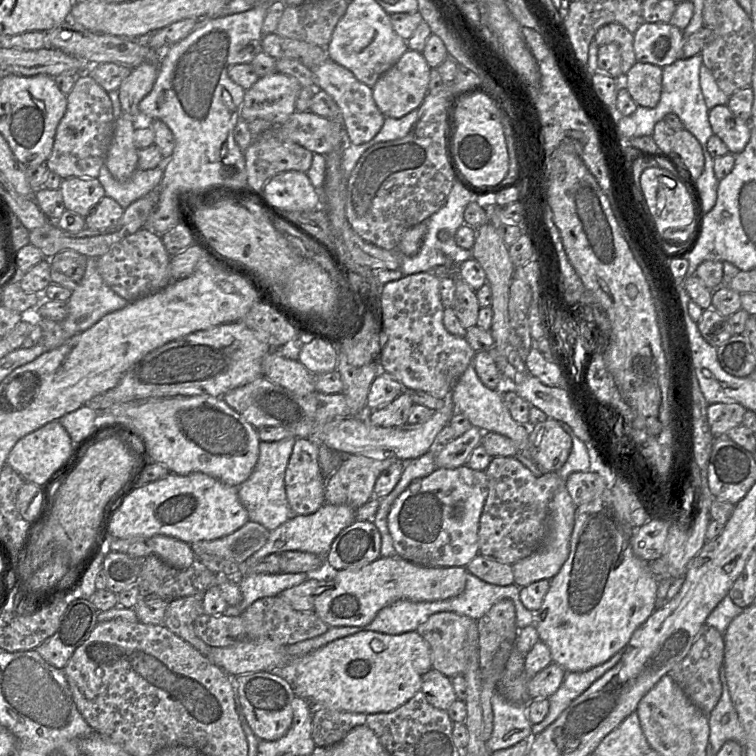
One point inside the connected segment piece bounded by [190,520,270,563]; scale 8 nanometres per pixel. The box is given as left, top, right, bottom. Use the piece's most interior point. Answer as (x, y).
(240, 545)

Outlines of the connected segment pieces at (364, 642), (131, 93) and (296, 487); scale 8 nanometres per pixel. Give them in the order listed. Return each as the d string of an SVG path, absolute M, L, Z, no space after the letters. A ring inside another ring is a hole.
M362 631L337 639L294 660L291 660L287 655L285 647L273 641L242 642L223 648L210 646L206 657L230 676L236 677L255 672L272 672L283 677L291 684L296 696L312 704L313 714L314 709L317 707L363 714L393 711L421 691L423 676L433 668L429 645L417 631L401 635Z
M143 63L132 68L130 75L118 88L122 113L128 115L133 122L143 120L139 111L139 103L151 92L157 75L157 65Z
M297 438L285 474L285 491L296 516L309 515L325 504L327 482L318 462L318 442Z

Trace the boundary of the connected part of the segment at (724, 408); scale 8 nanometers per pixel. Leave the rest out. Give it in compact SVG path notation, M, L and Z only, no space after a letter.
M714 403L707 406L707 420L714 438L742 424L746 408L739 403Z

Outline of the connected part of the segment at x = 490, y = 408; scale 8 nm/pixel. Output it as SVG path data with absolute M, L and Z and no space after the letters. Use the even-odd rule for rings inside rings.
M473 364L469 365L459 378L451 391L449 401L453 404L456 412L460 412L468 418L472 426L478 427L484 432L495 432L506 436L516 443L520 453L527 453L529 426L513 420L501 392L486 387L479 379Z

